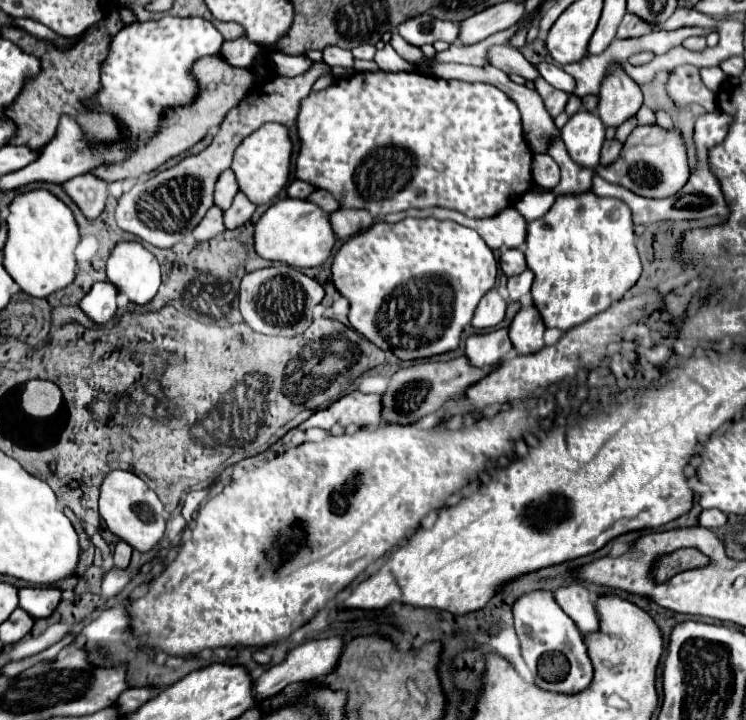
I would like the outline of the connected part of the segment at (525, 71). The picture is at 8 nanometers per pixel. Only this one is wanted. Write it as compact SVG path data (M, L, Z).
M509 43L491 47L491 51L487 53L487 59L493 67L499 67L507 75L523 75L529 81L535 81L539 77L537 69Z

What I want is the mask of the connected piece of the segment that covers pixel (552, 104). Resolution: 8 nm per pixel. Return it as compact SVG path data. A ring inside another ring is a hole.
M539 77L539 79L535 81L535 89L537 89L537 93L543 97L543 101L545 101L547 111L551 113L551 117L557 117L561 111L565 111L565 105L567 105L567 101L569 101L569 95L567 95L567 93L551 87L543 77Z

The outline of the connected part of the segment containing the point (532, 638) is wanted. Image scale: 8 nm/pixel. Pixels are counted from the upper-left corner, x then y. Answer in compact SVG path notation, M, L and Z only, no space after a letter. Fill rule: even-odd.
M533 591L533 593L519 597L513 605L513 617L515 617L515 631L521 641L521 655L523 655L525 663L529 665L531 673L541 679L543 689L575 695L575 693L587 689L587 685L591 685L593 667L591 667L591 659L587 655L587 645L583 641L583 635L575 627L575 623L563 613L563 609L555 603L555 599L549 591ZM547 653L561 653L569 663L569 671L553 673L553 675L539 675L539 661Z

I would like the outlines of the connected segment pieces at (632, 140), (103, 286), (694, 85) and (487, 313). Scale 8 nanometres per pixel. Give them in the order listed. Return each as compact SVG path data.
M657 125L635 127L627 137L619 159L607 167L603 165L597 167L595 175L611 183L623 185L641 197L671 197L687 183L691 175L687 161L687 145L677 127L671 129L663 129Z
M111 281L95 283L93 289L79 301L79 307L99 325L107 323L117 311L119 289Z
M681 65L671 71L667 81L667 93L677 107L699 103L707 111L717 109L717 93L705 87L699 77L699 69L693 65Z
M493 287L493 289L491 289L487 295L483 295L483 299L479 301L471 325L477 327L477 329L491 329L491 327L495 327L495 325L505 317L505 309L507 309L507 301L505 301L503 295L497 291L497 287Z

